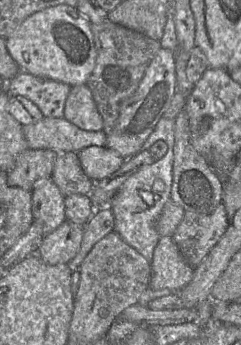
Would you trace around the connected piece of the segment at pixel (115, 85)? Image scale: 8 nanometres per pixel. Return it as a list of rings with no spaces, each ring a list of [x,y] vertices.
[[[109,20],[100,24],[91,24],[91,31],[97,56],[95,67],[86,85],[102,117],[102,131],[108,135],[118,119],[121,102],[137,90],[148,65],[162,46],[159,41]]]

